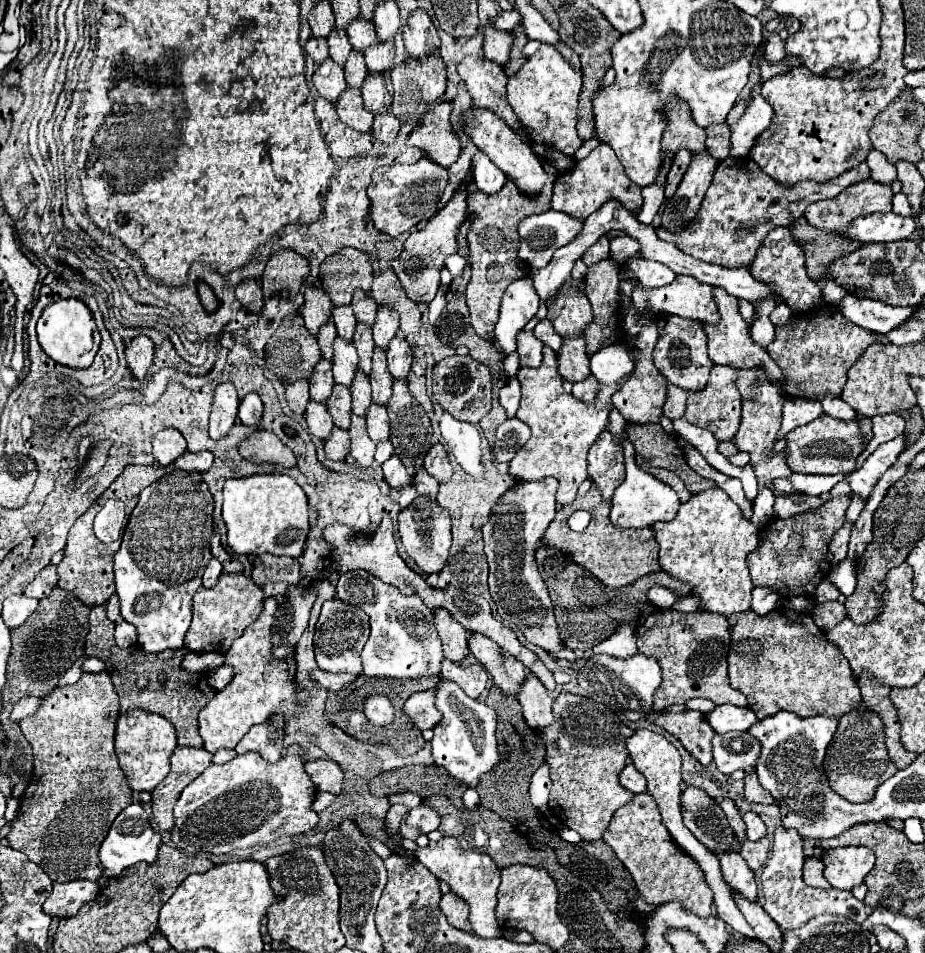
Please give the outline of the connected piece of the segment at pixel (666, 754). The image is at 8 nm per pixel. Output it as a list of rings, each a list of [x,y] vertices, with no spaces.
[[[637,729],[629,741],[627,741],[627,751],[629,751],[629,757],[633,761],[633,765],[645,775],[647,779],[647,793],[657,801],[659,809],[661,809],[661,817],[663,817],[663,823],[665,827],[669,829],[671,837],[675,839],[675,843],[685,851],[689,853],[697,863],[699,867],[703,869],[705,873],[705,879],[711,887],[711,891],[715,893],[715,909],[717,909],[717,915],[735,931],[735,935],[743,935],[743,937],[755,937],[753,929],[749,929],[749,923],[745,921],[743,913],[739,911],[739,907],[735,905],[733,901],[733,893],[731,893],[731,887],[725,883],[723,875],[721,875],[721,865],[719,865],[719,859],[703,845],[697,841],[697,837],[685,827],[683,823],[683,809],[681,809],[681,791],[683,791],[683,777],[681,777],[681,755],[677,753],[677,749],[659,733],[655,731],[649,731],[649,729]]]

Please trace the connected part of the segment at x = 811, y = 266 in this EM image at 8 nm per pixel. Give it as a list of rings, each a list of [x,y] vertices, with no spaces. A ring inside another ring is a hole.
[[[805,217],[795,221],[789,229],[805,249],[805,267],[809,277],[817,285],[825,285],[827,269],[831,261],[843,255],[849,255],[859,247],[855,241],[849,241],[837,233],[833,235],[833,233],[823,233],[821,229],[815,229],[813,225],[809,225],[809,221],[805,221]]]

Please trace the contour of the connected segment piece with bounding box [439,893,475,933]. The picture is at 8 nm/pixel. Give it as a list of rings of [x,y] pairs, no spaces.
[[[455,893],[443,895],[439,907],[441,907],[441,911],[443,911],[445,917],[447,917],[447,921],[449,921],[453,927],[457,927],[457,929],[461,929],[461,931],[465,931],[465,933],[475,933],[473,927],[471,927],[471,923],[469,923],[469,919],[467,919],[467,905],[465,905],[465,901],[461,901]]]

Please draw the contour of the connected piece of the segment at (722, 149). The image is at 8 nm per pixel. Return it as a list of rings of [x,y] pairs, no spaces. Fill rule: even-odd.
[[[713,125],[707,129],[707,151],[717,159],[723,161],[731,153],[731,131],[727,125]]]

